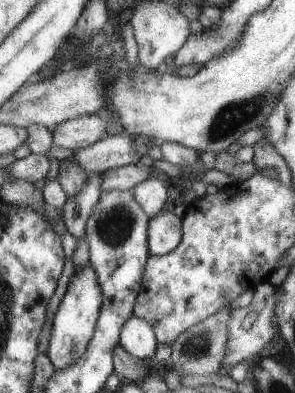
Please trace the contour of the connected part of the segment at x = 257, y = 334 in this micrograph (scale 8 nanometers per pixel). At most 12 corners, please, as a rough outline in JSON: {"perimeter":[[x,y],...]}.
{"perimeter":[[277,286],[232,311],[223,367],[260,358],[277,330]]}

